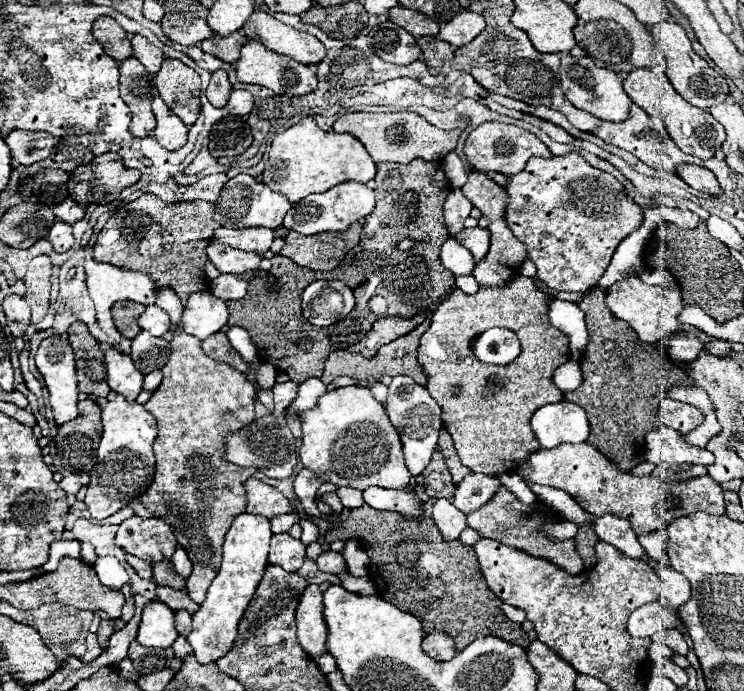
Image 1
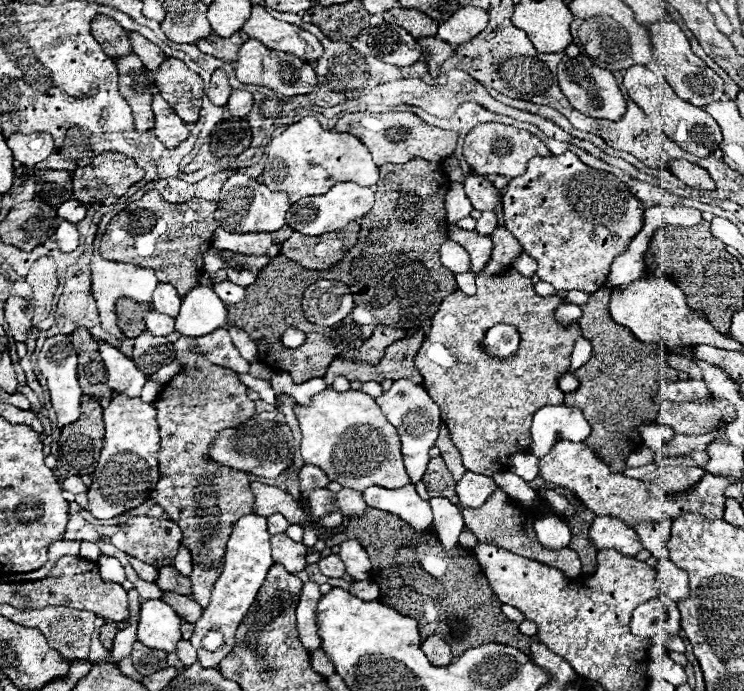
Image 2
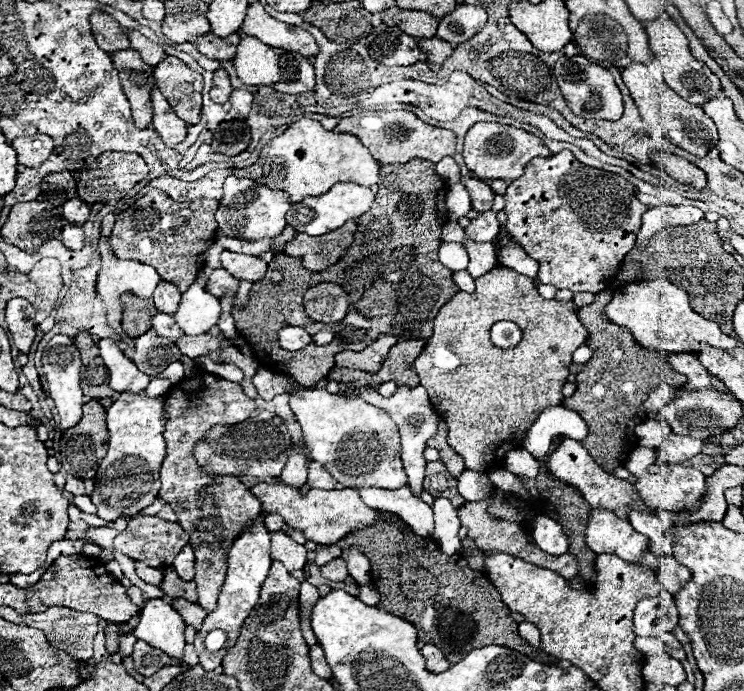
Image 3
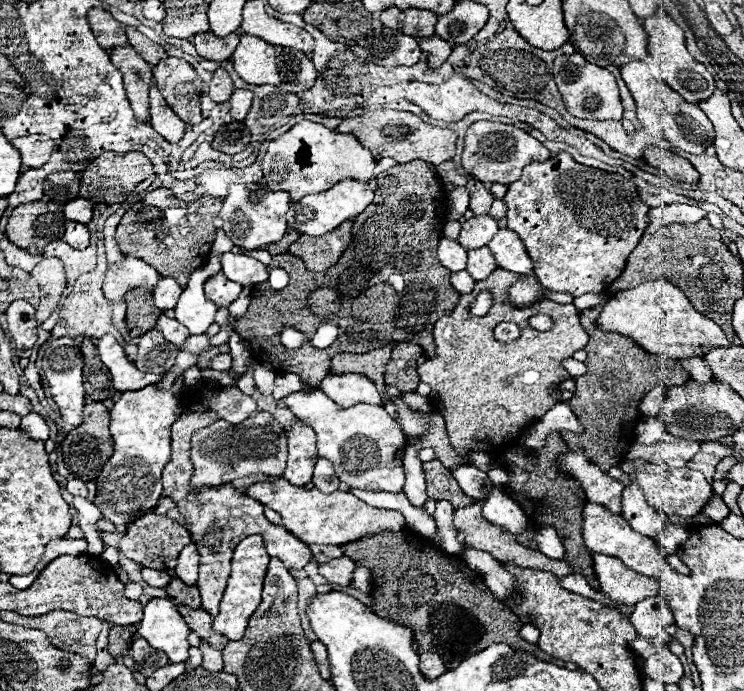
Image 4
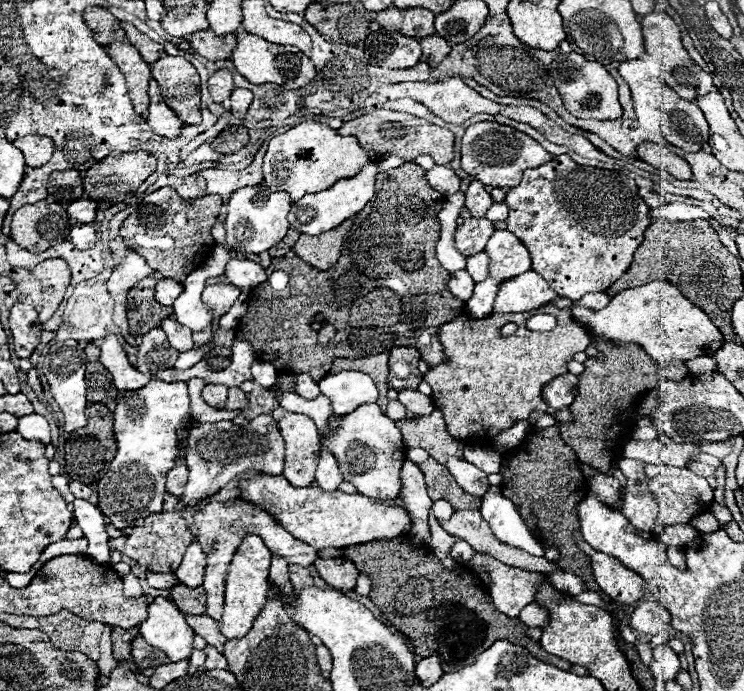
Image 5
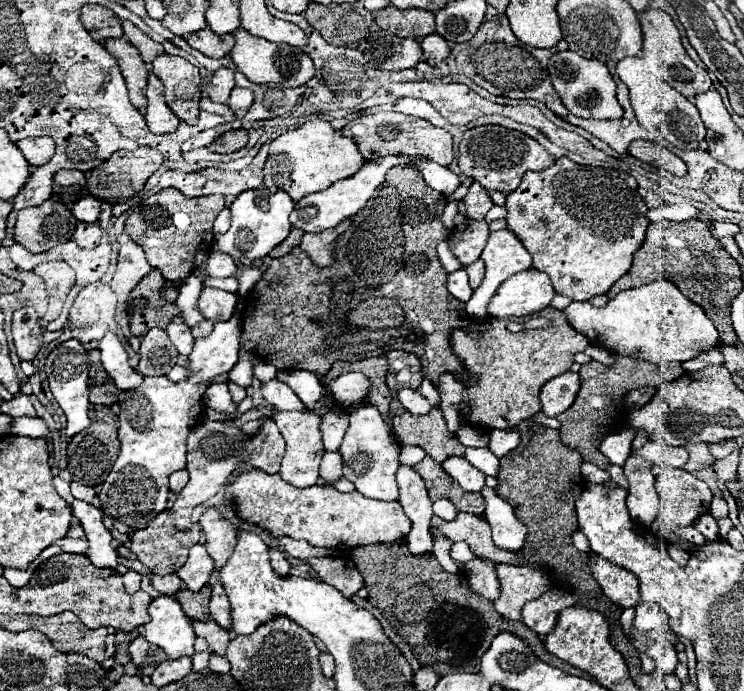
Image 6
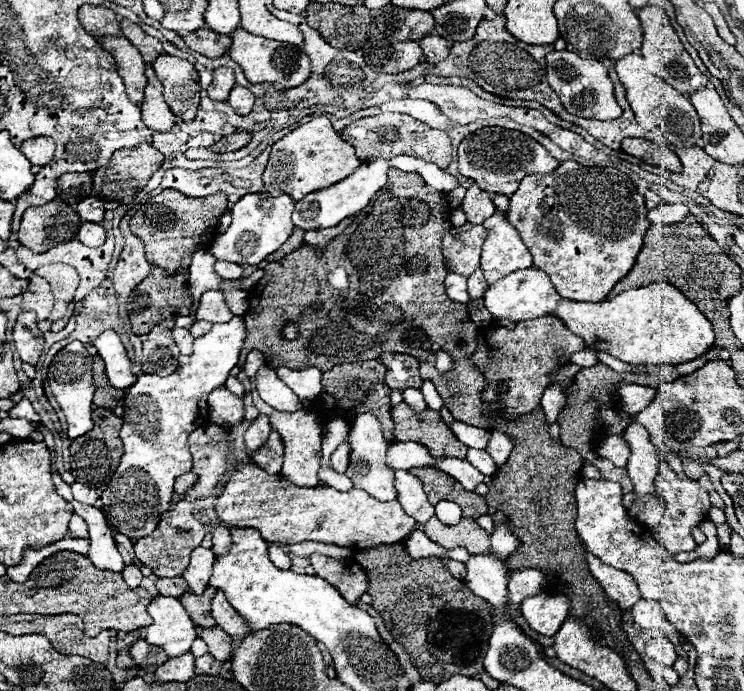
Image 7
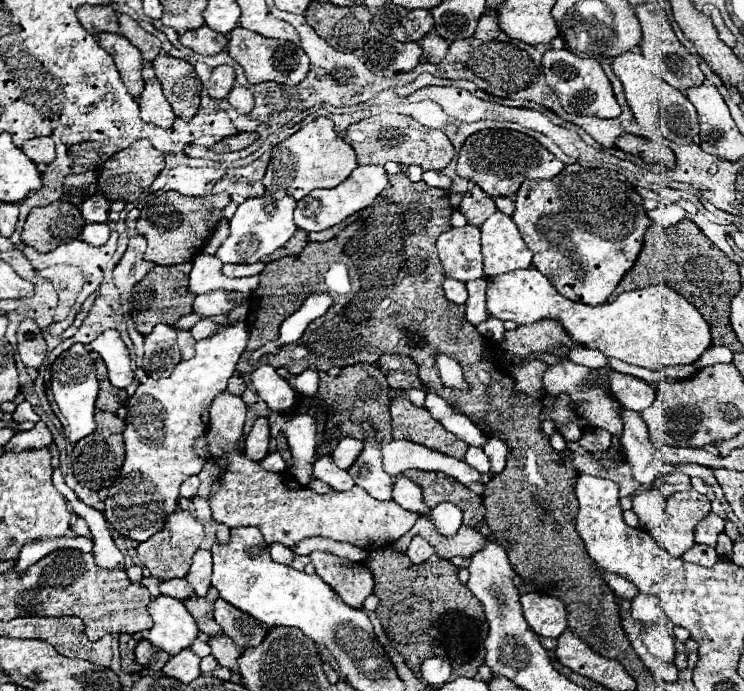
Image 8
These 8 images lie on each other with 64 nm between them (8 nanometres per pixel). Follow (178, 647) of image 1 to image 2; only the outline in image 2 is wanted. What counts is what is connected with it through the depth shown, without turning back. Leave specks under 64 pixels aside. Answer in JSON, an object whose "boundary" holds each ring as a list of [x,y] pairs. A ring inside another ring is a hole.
{"boundary":[[[182,640],[182,642],[180,642],[176,654],[178,654],[178,658],[182,660],[184,666],[190,666],[192,662],[196,662],[196,650],[194,650],[194,646],[192,646],[188,640]]]}

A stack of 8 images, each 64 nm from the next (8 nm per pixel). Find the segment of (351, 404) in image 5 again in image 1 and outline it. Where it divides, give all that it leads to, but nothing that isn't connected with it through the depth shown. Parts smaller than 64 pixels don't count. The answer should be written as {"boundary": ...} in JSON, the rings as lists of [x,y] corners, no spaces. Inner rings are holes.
{"boundary":[[[394,376],[394,380],[388,386],[388,398],[384,402],[386,414],[390,422],[396,426],[400,440],[402,440],[402,450],[406,458],[406,466],[412,476],[422,474],[422,470],[428,466],[430,456],[434,454],[436,442],[438,442],[438,432],[442,428],[440,420],[440,406],[436,400],[428,394],[428,390],[420,384],[416,384],[410,376]]]}

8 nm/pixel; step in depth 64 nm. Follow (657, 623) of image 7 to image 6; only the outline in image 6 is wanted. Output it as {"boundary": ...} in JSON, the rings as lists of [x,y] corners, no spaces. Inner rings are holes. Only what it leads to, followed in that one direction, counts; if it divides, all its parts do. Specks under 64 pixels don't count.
{"boundary":[[[638,604],[634,628],[638,628],[640,632],[664,630],[664,628],[668,628],[668,616],[666,616],[664,608],[660,608],[660,604]]]}

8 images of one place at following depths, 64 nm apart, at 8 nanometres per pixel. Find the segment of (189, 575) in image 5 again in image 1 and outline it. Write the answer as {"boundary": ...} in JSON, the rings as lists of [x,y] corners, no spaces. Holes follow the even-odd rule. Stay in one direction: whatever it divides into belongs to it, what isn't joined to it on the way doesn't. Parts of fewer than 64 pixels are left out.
{"boundary":[[[176,548],[176,552],[174,552],[174,556],[172,556],[172,564],[174,564],[174,570],[180,574],[180,576],[184,576],[184,578],[188,578],[190,576],[190,572],[192,572],[192,562],[190,562],[190,558],[188,558],[188,554],[184,552],[184,548]]]}

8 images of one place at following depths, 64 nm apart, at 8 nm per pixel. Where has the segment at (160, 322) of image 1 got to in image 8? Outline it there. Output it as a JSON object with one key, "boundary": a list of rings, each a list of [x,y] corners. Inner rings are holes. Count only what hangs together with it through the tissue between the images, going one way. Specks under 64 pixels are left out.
{"boundary":[[[178,332],[178,346],[182,350],[182,358],[184,360],[190,360],[196,354],[194,352],[194,344],[196,344],[196,340],[192,338],[190,332]]]}

